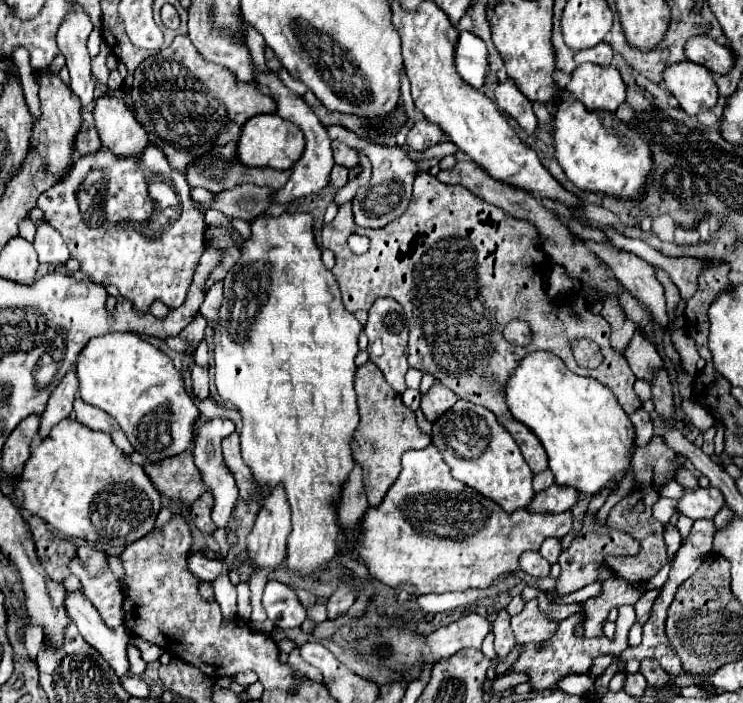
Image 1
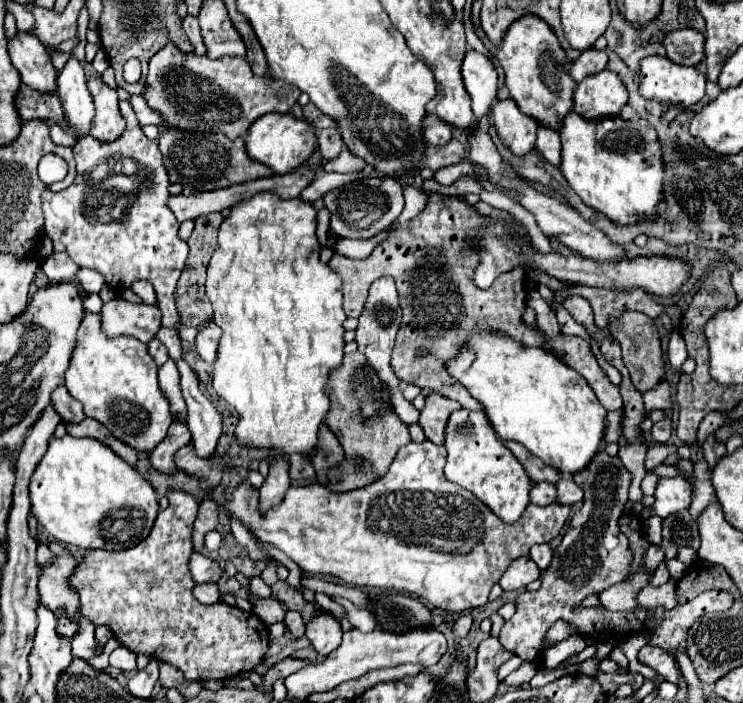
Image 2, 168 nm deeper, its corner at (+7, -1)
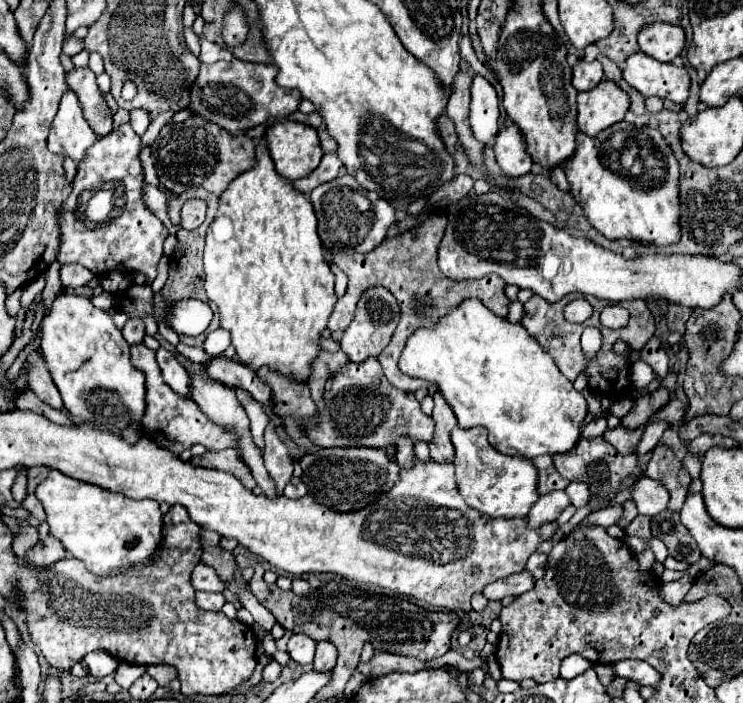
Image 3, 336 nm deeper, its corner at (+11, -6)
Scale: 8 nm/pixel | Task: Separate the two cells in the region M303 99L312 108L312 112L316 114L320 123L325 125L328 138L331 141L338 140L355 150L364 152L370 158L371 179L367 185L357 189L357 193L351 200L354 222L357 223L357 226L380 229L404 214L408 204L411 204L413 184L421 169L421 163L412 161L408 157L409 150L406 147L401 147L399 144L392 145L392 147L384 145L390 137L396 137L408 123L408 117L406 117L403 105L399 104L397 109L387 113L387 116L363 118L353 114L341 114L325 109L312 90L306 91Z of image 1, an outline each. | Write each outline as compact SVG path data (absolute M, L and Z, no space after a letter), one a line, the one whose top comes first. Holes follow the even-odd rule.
M312 90L306 91L303 99L312 108L312 112L316 114L322 125L344 127L348 131L355 133L359 139L378 145L384 145L390 137L396 137L408 123L406 111L404 111L404 107L401 104L394 111L387 113L387 116L363 118L353 114L341 114L325 109Z
M325 126L325 129L331 141L338 140L345 145L353 147L355 150L362 151L371 161L372 173L369 183L358 188L357 193L351 200L354 222L357 223L357 226L380 229L404 214L408 204L411 204L413 184L421 169L421 163L412 161L408 157L409 150L399 144L386 147L385 145L378 145L359 139L355 133L341 126Z

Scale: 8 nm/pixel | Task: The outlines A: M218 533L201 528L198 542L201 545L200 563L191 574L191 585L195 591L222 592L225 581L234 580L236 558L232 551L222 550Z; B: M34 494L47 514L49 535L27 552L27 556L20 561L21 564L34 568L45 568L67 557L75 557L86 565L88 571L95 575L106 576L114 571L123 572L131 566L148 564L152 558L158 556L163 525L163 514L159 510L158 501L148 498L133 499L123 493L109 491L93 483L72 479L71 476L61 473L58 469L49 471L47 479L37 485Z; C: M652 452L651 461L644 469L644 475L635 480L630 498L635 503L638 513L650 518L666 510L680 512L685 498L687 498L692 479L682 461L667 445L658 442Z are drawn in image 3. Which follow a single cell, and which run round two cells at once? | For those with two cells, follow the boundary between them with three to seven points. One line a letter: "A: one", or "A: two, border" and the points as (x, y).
A: two, border (200, 562), (210, 566), (223, 582)
B: two, border (49, 534), (60, 542), (67, 556)
C: two, border (644, 475), (655, 478), (668, 491), (667, 509)

